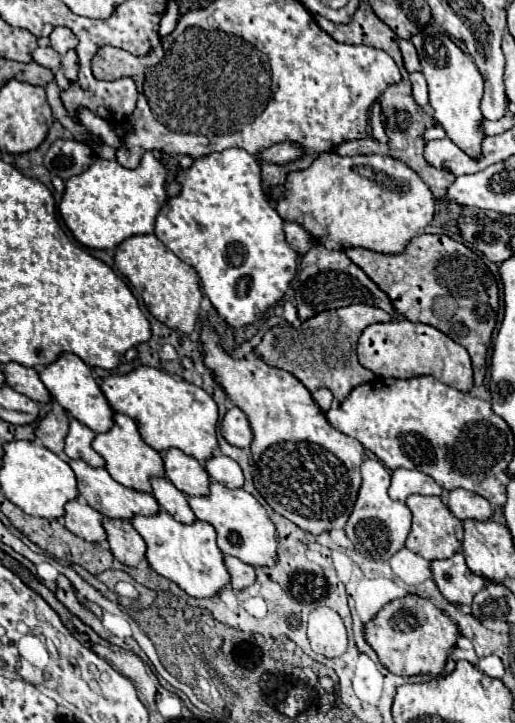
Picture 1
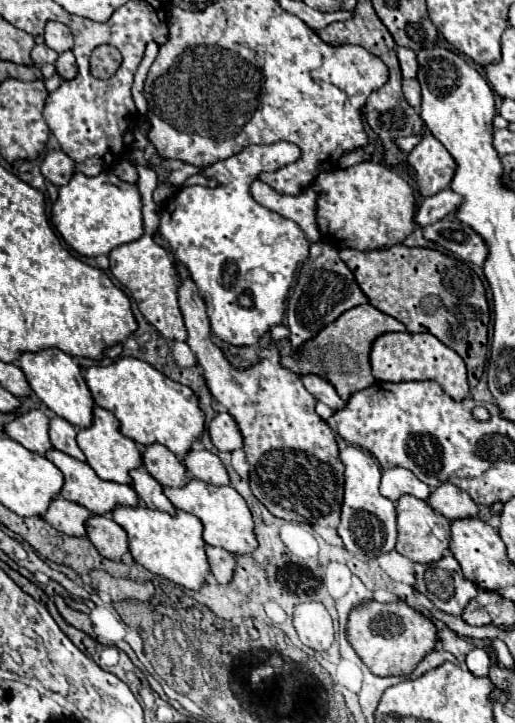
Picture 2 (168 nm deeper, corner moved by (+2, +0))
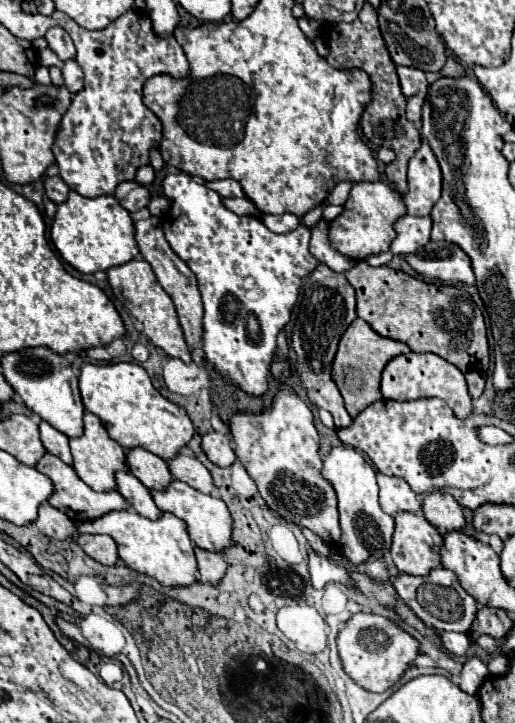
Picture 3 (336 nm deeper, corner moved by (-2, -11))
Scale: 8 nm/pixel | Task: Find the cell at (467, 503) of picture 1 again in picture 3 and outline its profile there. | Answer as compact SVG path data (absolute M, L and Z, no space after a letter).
M445 492L427 494L423 500L423 514L433 526L437 526L443 532L463 530L467 524L461 504Z

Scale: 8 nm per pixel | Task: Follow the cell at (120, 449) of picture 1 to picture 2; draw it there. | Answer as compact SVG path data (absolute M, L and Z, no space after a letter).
M93 407L93 423L91 423L91 427L79 429L79 433L77 433L77 445L85 453L87 465L103 481L131 485L129 471L143 465L141 451L139 451L137 443L131 441L131 439L127 439L125 435L121 435L119 433L119 421L115 419L115 415L109 413L107 409L101 409L101 407Z

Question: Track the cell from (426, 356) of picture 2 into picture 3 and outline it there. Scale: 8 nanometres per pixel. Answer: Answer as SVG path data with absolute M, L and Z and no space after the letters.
M407 352L391 358L381 376L381 392L383 398L399 400L399 402L437 396L449 404L449 408L455 412L457 418L467 418L471 414L471 396L467 392L467 382L463 372L451 362L431 352L423 352L423 354Z

